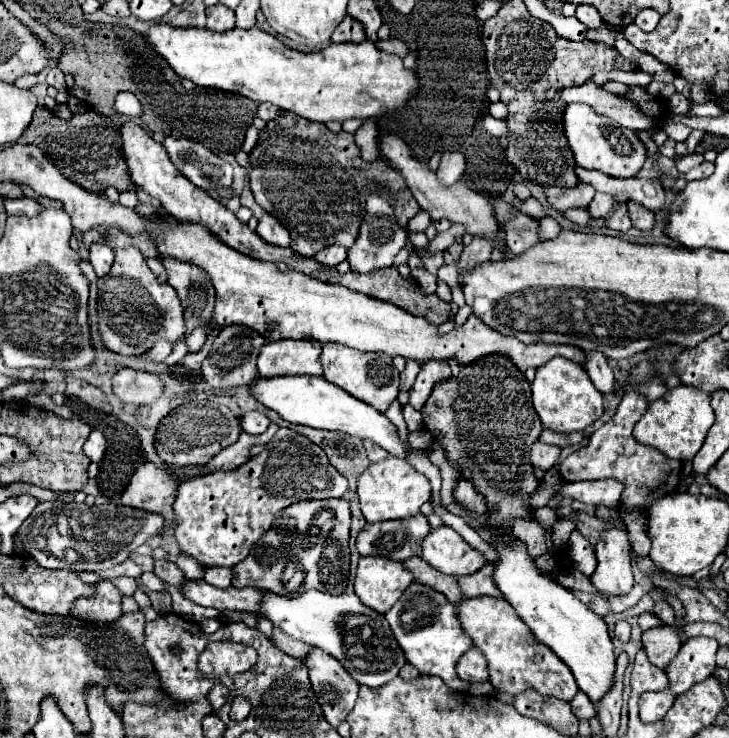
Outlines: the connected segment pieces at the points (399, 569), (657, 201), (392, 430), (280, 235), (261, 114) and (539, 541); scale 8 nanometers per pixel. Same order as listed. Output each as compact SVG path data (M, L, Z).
M370 556L360 558L354 588L368 608L386 614L412 582L414 576L402 566L402 562Z
M578 168L578 178L586 184L592 184L598 192L606 192L612 196L622 196L622 200L632 200L642 206L646 206L652 212L658 212L664 208L664 188L660 180L652 178L612 178L602 176L602 172L590 172L584 168Z
M316 376L256 378L248 388L250 388L250 394L260 404L278 412L290 424L306 424L310 428L320 428L320 430L338 430L350 436L358 436L362 440L372 440L396 458L406 460L410 454L410 446L400 442L396 426L382 412L376 412L366 402L330 384L326 378L316 378Z
M264 214L256 226L258 236L262 236L262 240L266 240L268 244L278 244L278 246L290 246L290 234L286 232L286 228L270 214Z
M260 104L258 106L258 118L270 122L270 120L276 120L280 116L280 110L274 108L274 104Z
M518 520L512 528L512 538L522 542L528 550L528 556L536 560L538 556L548 552L548 542L546 542L546 530L538 522L528 522L528 520Z

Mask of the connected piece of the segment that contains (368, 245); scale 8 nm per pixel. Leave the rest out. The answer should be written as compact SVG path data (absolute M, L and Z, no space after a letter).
M368 196L358 238L352 244L352 248L348 250L348 262L350 262L352 270L354 272L372 272L378 268L388 268L394 264L394 256L404 248L404 244L406 244L406 230L396 222L396 216L394 216L394 210L390 208L390 204L386 200L382 202L380 196Z

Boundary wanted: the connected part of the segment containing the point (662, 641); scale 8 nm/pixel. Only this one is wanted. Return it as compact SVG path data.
M674 626L650 628L642 634L642 644L650 662L660 669L665 669L679 652L682 643Z

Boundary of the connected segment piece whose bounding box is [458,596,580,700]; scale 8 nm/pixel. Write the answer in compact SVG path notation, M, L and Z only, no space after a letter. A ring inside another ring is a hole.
M466 598L458 606L458 616L466 634L472 636L474 646L480 648L486 656L490 684L496 690L516 696L532 688L544 696L554 696L560 700L572 700L578 694L580 688L570 668L566 668L566 664L562 664L562 660L558 660L558 656L554 656L554 652L550 652L546 644L536 640L530 628L526 628L522 618L504 598Z

